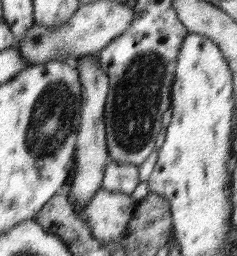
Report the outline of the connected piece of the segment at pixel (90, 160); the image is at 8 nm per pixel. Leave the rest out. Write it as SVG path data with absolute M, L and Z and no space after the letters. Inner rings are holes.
M96 53L87 54L77 61L80 83L82 84L82 107L80 110L79 136L74 152L74 167L70 182L70 197L74 200L74 210L79 215L88 200L95 196L96 190L102 188L106 164L109 161L106 147L105 105L109 88L109 77L105 69L96 61Z

